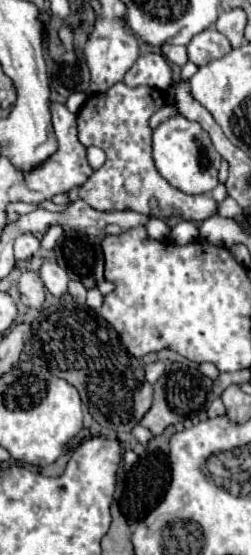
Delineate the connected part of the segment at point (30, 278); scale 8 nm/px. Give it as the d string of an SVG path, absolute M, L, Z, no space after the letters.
M23 271L19 277L19 291L21 291L21 301L27 307L39 309L45 301L45 285L41 277L33 271Z

